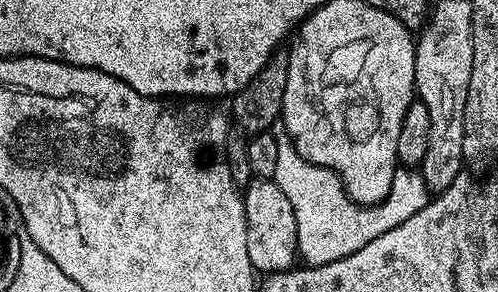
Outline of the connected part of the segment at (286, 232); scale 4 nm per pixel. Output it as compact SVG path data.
M271 178L252 179L251 183L246 185L242 197L247 219L249 262L255 269L267 274L287 271L296 263L299 250L297 222L293 218L293 206L289 206L289 198L281 194L281 190Z

